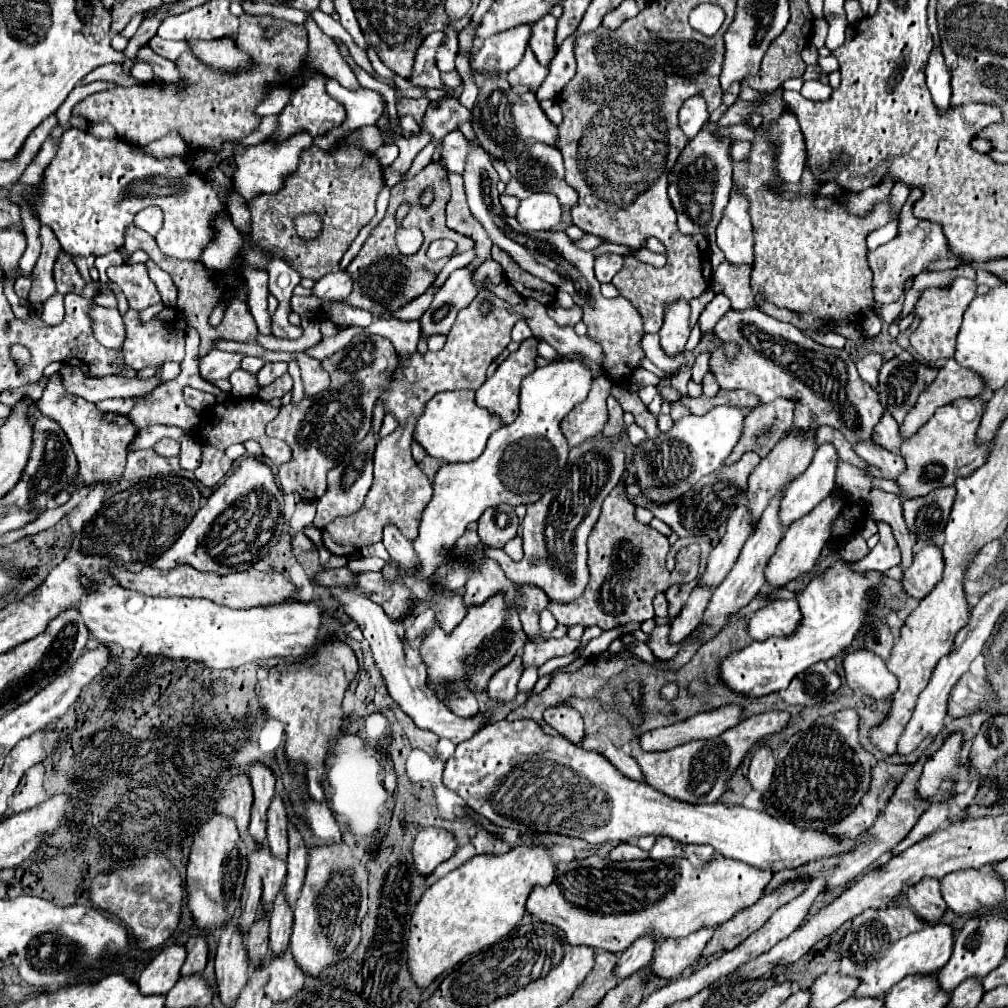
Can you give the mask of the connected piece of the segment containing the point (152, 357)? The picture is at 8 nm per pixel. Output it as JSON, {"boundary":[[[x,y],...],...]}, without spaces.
{"boundary":[[[165,308],[161,314],[157,314],[151,322],[141,324],[139,322],[139,314],[135,310],[129,310],[123,316],[125,328],[127,328],[127,340],[125,340],[125,364],[133,366],[135,370],[141,368],[149,368],[153,364],[165,364],[165,362],[181,362],[185,356],[185,340],[183,340],[183,332],[185,332],[185,320],[181,310],[177,308]]]}

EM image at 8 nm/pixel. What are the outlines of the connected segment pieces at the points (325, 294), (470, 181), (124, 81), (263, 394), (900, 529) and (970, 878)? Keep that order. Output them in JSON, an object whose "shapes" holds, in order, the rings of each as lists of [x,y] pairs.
{"shapes":[[[[343,270],[325,274],[321,280],[315,282],[315,286],[311,290],[311,294],[323,302],[343,300],[345,296],[349,296],[349,292],[351,292],[351,278]]],[[[469,122],[461,124],[459,130],[465,134],[467,140],[475,142],[475,148],[473,148],[473,152],[469,152],[467,166],[465,166],[465,172],[463,172],[467,200],[469,200],[469,208],[473,212],[473,216],[483,224],[489,238],[499,248],[509,252],[509,256],[513,256],[513,260],[517,260],[517,264],[523,270],[531,272],[533,276],[539,276],[541,280],[553,284],[557,290],[565,290],[573,296],[575,304],[583,308],[583,322],[589,328],[589,336],[603,346],[603,352],[605,352],[605,364],[603,366],[605,366],[607,378],[613,380],[613,382],[627,380],[629,374],[633,372],[633,368],[637,368],[641,358],[645,356],[643,350],[641,350],[641,344],[639,344],[641,336],[645,334],[643,332],[643,320],[641,320],[639,312],[635,310],[635,306],[629,300],[625,300],[621,296],[607,300],[607,298],[601,296],[599,282],[593,276],[593,260],[601,252],[615,252],[615,254],[621,255],[634,255],[638,260],[660,268],[666,264],[666,256],[652,253],[648,249],[633,250],[629,246],[613,243],[605,243],[605,246],[599,246],[593,252],[585,252],[585,250],[579,250],[575,246],[575,242],[563,230],[531,232],[529,234],[529,232],[523,232],[523,228],[519,224],[505,224],[505,214],[501,210],[499,192],[497,192],[499,174],[491,164],[491,156],[483,148],[479,148],[477,138],[475,138]]],[[[103,64],[103,66],[97,66],[93,72],[89,72],[89,76],[85,76],[85,80],[81,80],[81,84],[89,84],[89,82],[95,82],[95,80],[113,80],[119,86],[141,84],[133,76],[127,76],[121,70],[121,64]]],[[[283,374],[281,378],[277,378],[275,382],[271,382],[269,386],[259,390],[259,398],[261,400],[271,400],[271,398],[281,398],[283,394],[287,394],[293,386],[293,380],[289,374]]],[[[871,488],[869,496],[867,496],[867,508],[871,510],[873,520],[883,520],[887,524],[891,524],[897,544],[901,548],[903,554],[903,570],[909,568],[909,564],[913,564],[913,540],[905,528],[905,518],[903,518],[903,508],[901,508],[901,498],[897,494],[889,494],[883,492],[879,488]]],[[[957,870],[947,874],[941,880],[941,894],[959,916],[993,912],[1007,900],[1003,880],[987,870]]]]}

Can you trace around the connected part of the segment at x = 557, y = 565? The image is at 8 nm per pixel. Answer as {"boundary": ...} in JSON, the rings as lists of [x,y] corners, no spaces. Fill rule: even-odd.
{"boundary":[[[601,436],[583,442],[579,448],[571,448],[565,472],[561,480],[539,502],[527,506],[527,516],[521,524],[525,556],[521,562],[513,562],[503,550],[485,550],[487,558],[501,564],[505,576],[515,584],[533,584],[541,588],[549,600],[569,604],[583,596],[589,584],[587,568],[587,538],[601,514],[605,496],[617,486],[625,470],[625,454]]]}

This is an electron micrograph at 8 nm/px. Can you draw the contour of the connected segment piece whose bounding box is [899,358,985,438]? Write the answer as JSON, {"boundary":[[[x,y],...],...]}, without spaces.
{"boundary":[[[953,358],[945,362],[945,366],[939,370],[937,378],[931,382],[931,386],[919,396],[915,408],[909,412],[905,422],[899,426],[901,436],[909,438],[913,436],[933,412],[945,404],[951,404],[959,398],[979,396],[985,392],[985,380],[977,376],[973,370],[961,368]]]}

